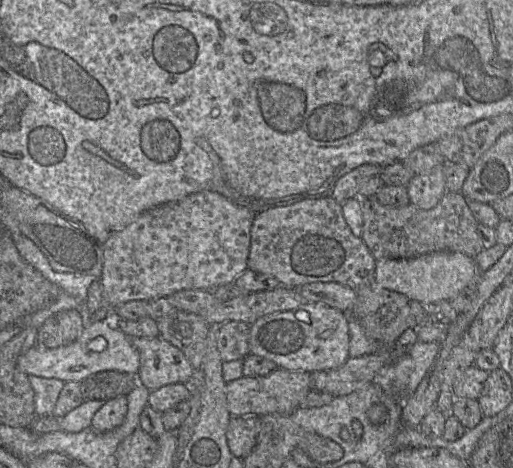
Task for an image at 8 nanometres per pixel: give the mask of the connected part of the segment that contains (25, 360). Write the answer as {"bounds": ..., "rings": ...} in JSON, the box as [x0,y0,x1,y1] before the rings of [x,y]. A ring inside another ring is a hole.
{"bounds":[17,320,140,382],"rings":[[[101,320],[88,322],[79,337],[65,346],[48,349],[34,345],[18,358],[17,363],[27,375],[56,378],[63,382],[82,382],[105,370],[138,373],[140,356],[131,338],[116,328],[112,320]]]}

